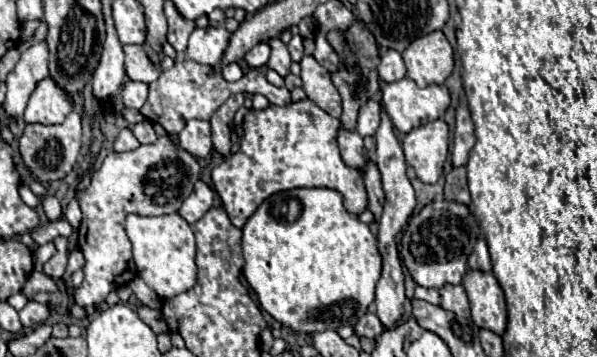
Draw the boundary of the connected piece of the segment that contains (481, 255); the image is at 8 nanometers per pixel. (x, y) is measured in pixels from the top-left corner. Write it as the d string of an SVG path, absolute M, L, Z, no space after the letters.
M484 239L476 241L474 253L468 257L468 267L470 269L478 269L478 271L492 271L492 261L488 255L488 247Z

